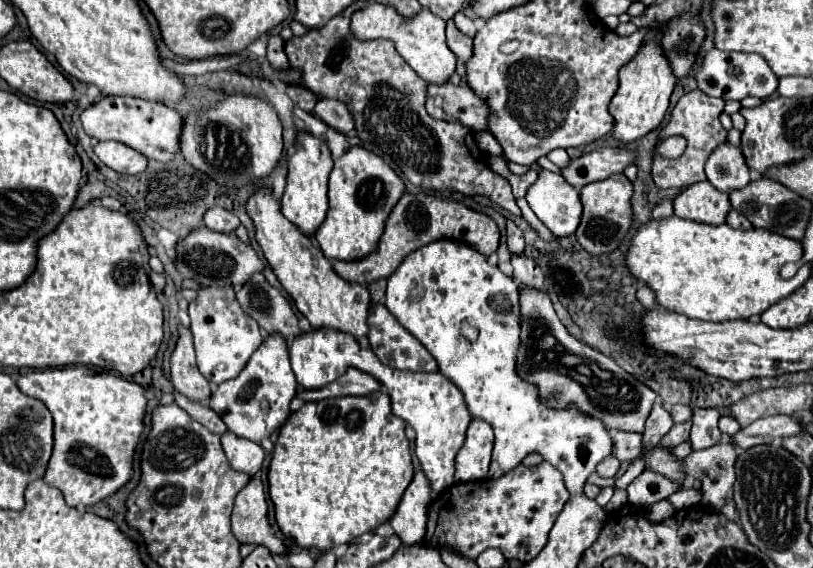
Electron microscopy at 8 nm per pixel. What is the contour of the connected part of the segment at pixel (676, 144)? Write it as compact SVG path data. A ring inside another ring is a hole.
M670 137L656 147L656 153L666 155L666 157L678 157L678 155L682 155L682 149L686 149L686 141L678 139L678 137Z

